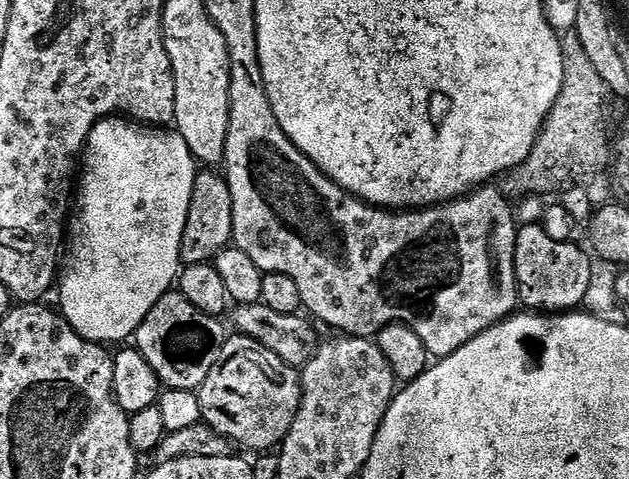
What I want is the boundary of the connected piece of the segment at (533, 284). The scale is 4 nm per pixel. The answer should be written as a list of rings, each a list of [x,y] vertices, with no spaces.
[[[528,224],[518,230],[518,240],[514,244],[514,269],[521,303],[542,314],[561,314],[585,305],[582,303],[594,280],[589,258],[574,244],[553,240],[538,224]]]

